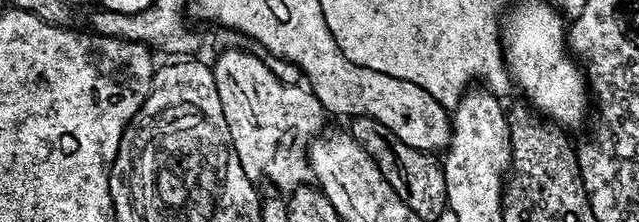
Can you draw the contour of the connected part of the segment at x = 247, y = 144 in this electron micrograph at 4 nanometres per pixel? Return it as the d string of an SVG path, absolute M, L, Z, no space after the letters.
M227 50L213 62L217 96L221 96L221 112L229 124L229 136L252 180L267 177L279 192L290 192L312 181L307 147L324 129L323 105L306 85L282 82L261 59L247 50Z

